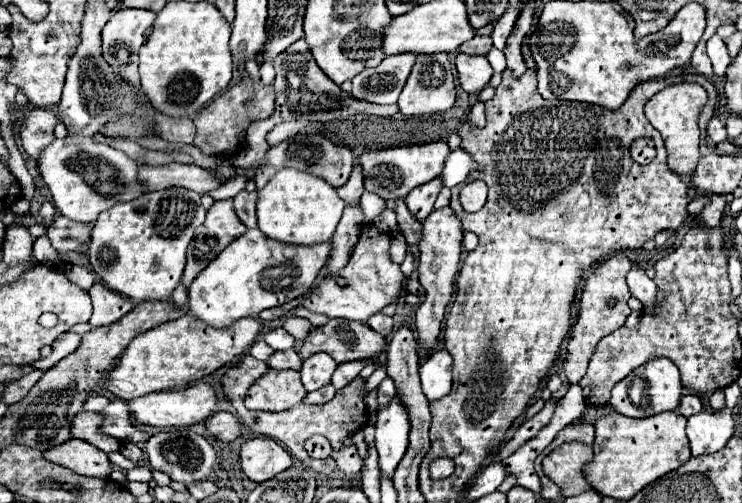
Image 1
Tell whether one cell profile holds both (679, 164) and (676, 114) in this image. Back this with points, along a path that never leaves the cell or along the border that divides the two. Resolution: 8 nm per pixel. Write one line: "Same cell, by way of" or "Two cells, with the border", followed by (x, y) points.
Same cell, by way of (678, 139)

